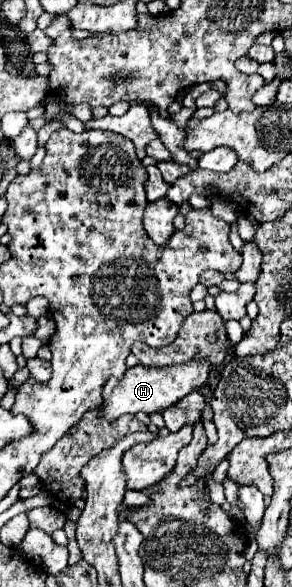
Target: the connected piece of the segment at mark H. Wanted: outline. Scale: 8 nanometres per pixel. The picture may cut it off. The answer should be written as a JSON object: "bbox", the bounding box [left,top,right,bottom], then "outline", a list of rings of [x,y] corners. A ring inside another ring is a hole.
{"bbox":[103,364,211,420],"outline":[[[141,364],[129,368],[123,376],[123,380],[111,378],[105,388],[103,388],[103,414],[107,420],[117,420],[123,414],[153,414],[153,412],[163,412],[169,406],[175,406],[181,398],[185,398],[189,392],[195,388],[201,388],[209,376],[211,366],[207,364],[175,364],[167,368],[145,368]]]}

